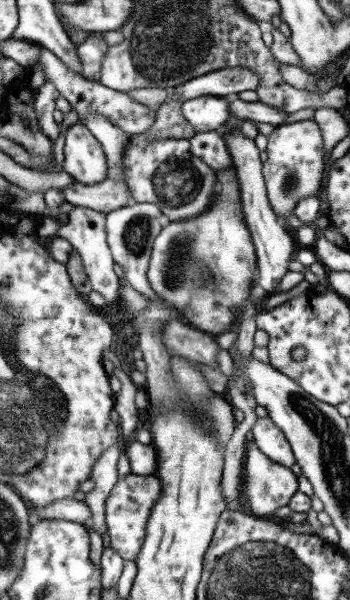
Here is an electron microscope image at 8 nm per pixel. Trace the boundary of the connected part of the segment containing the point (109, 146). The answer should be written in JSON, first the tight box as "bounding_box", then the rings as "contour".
{"bounding_box":[79,113,135,205],"contour":[[[97,113],[86,115],[84,119],[79,120],[79,122],[87,127],[87,130],[102,146],[107,159],[105,180],[109,179],[122,182],[126,186],[126,191],[128,192],[128,202],[126,202],[126,205],[135,203],[132,196],[130,196],[128,183],[125,182],[124,174],[122,174],[122,164],[120,164],[120,156],[122,155],[122,150],[128,135],[120,128],[113,126],[107,118],[103,118],[97,115]]]}

